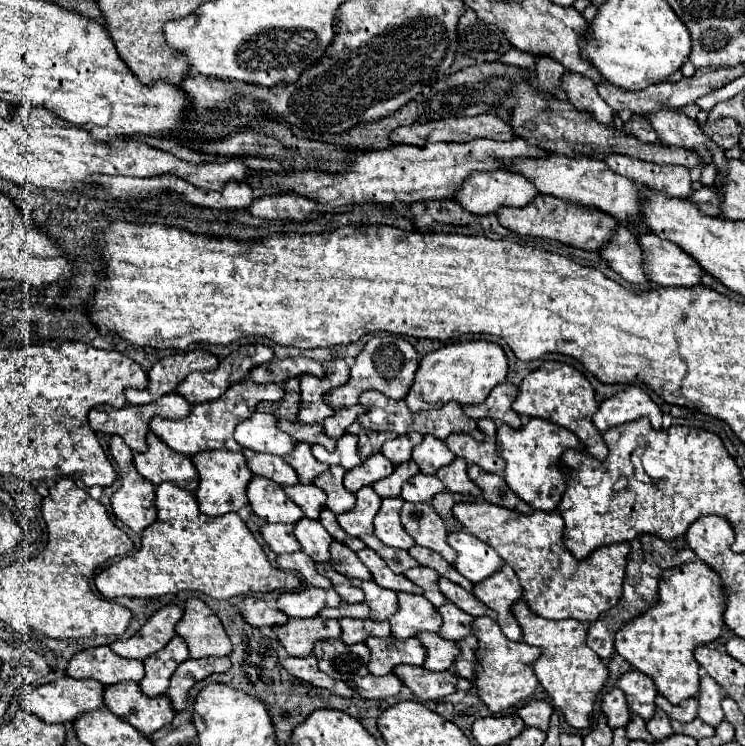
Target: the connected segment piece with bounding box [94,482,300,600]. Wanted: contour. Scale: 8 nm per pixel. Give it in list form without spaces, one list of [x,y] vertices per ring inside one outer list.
[[[162,482],[156,488],[158,520],[142,532],[142,546],[132,558],[122,558],[104,568],[94,584],[104,598],[132,596],[154,598],[176,594],[180,590],[196,590],[216,600],[226,600],[238,594],[272,592],[278,588],[296,590],[300,580],[292,572],[274,568],[252,532],[236,512],[210,518],[198,510],[196,496],[188,490]]]

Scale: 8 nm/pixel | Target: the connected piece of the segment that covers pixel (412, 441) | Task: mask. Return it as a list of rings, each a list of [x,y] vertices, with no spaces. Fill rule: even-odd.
[[[408,432],[404,436],[398,436],[382,446],[382,454],[392,462],[392,464],[402,464],[410,460],[412,448],[422,442],[422,434],[418,432]]]

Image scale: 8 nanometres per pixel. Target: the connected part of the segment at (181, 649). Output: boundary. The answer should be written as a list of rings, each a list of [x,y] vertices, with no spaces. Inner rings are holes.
[[[174,636],[160,652],[150,654],[144,660],[144,678],[138,682],[142,694],[158,696],[166,694],[170,676],[174,674],[176,666],[188,658],[188,648],[180,636]]]

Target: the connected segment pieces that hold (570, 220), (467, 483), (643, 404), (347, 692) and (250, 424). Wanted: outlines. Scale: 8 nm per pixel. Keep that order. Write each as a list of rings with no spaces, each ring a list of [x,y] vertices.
[[[538,194],[524,208],[502,208],[496,212],[496,216],[504,228],[516,234],[550,238],[550,240],[558,240],[562,244],[576,246],[582,250],[592,250],[592,252],[598,252],[600,248],[604,248],[616,230],[616,220],[594,206],[582,206],[576,202],[566,202],[554,196],[542,196],[542,194]]]
[[[454,458],[452,464],[440,468],[436,472],[436,476],[444,482],[446,490],[450,492],[460,492],[460,494],[472,494],[472,496],[482,496],[482,490],[468,478],[466,474],[466,468],[468,468],[468,462],[462,460],[462,458]]]
[[[626,386],[616,396],[604,400],[594,414],[594,426],[604,432],[608,428],[626,424],[630,420],[648,418],[654,430],[660,430],[662,424],[662,410],[652,402],[648,392],[640,386]]]
[[[308,654],[304,658],[292,658],[292,656],[288,656],[288,658],[280,660],[280,664],[284,666],[284,670],[288,674],[296,676],[298,680],[304,680],[304,682],[308,682],[312,686],[318,686],[318,688],[326,688],[332,694],[338,694],[338,696],[344,696],[344,698],[354,696],[354,690],[350,690],[344,682],[332,680],[330,676],[326,676],[324,672],[318,670],[314,654]]]
[[[254,412],[250,418],[240,422],[234,430],[234,438],[242,448],[286,456],[294,450],[296,442],[276,426],[276,418],[272,414]]]

